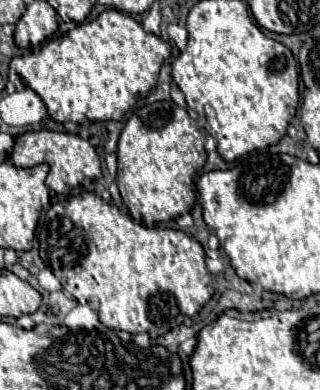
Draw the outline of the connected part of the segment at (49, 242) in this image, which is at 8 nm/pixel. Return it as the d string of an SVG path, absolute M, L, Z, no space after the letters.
M88 191L44 211L38 223L38 241L40 255L60 279L64 291L76 297L78 303L92 307L100 321L110 329L148 333L152 339L158 339L160 335L168 333L168 329L176 327L178 313L188 317L196 315L196 311L208 303L214 293L214 277L210 275L208 279L204 249L194 237L178 229L148 229L140 223L134 223L132 217L122 213L116 205Z

